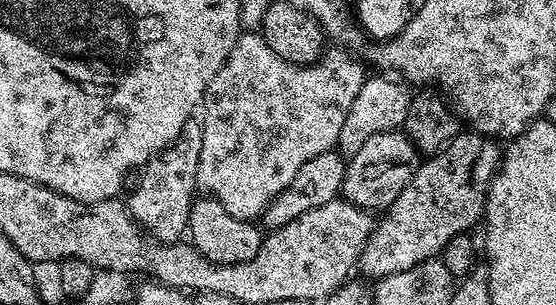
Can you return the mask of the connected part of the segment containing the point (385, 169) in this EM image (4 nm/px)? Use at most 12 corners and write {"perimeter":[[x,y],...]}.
{"perimeter":[[405,131],[349,157],[341,195],[385,210],[419,163]]}

